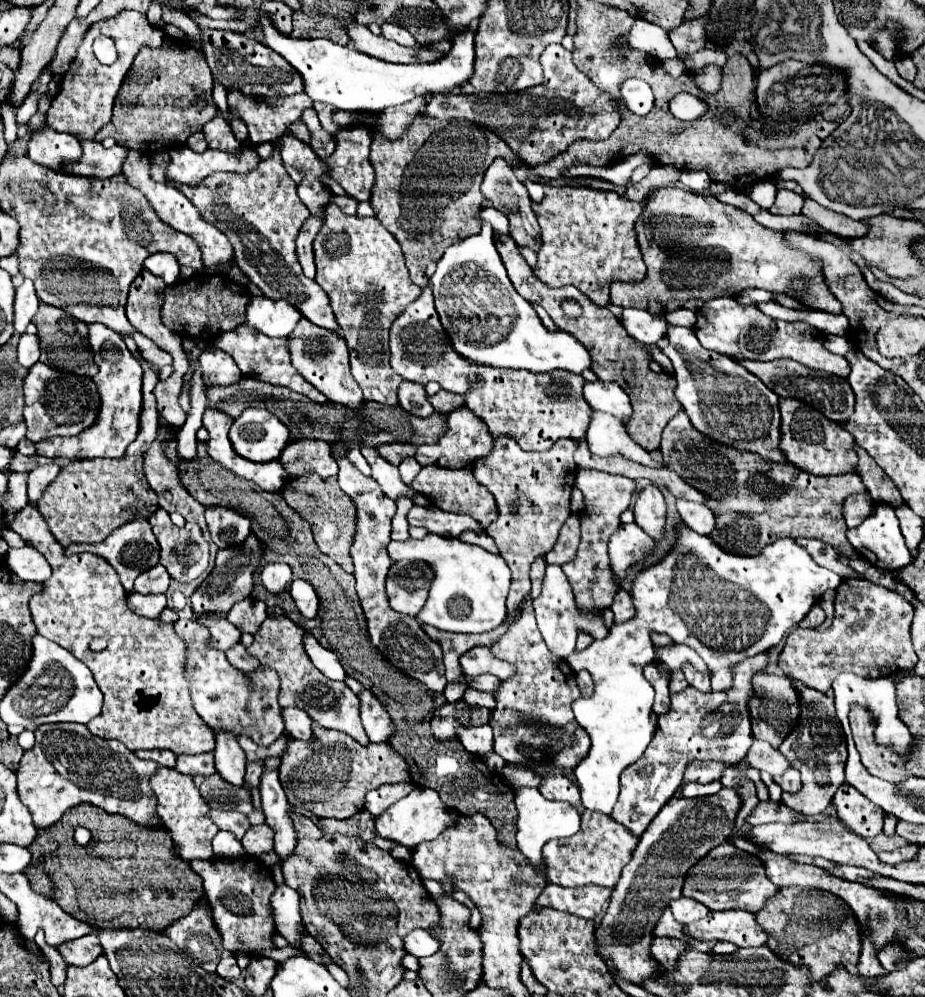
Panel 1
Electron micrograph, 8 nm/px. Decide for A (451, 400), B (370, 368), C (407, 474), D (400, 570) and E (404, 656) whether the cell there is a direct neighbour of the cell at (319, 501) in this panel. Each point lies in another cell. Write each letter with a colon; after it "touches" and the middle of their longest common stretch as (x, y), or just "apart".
A: apart
B: apart
C: apart
D: apart
E: touches (356, 520)

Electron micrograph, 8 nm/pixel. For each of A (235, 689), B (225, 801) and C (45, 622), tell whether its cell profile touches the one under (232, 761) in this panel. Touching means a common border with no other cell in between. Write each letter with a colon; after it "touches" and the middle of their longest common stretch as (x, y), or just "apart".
A: touches (227, 735)
B: touches (226, 781)
C: touches (214, 744)

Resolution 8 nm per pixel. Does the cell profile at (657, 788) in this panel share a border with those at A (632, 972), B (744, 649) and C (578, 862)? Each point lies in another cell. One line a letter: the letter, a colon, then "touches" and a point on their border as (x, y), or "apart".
A: touches (656, 814)
B: touches (629, 767)
C: touches (624, 825)

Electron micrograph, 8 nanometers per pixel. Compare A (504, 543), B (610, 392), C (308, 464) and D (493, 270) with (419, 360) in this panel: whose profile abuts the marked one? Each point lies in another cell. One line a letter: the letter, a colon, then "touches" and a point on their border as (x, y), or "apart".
A: touches (534, 450)
B: touches (585, 398)
C: apart
D: touches (499, 366)

